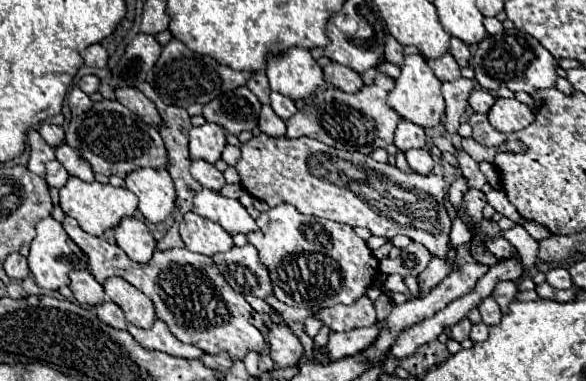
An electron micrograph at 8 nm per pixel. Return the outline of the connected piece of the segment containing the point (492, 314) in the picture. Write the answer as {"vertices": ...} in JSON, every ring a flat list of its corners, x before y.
{"vertices":[[486,297,482,303,480,303,480,315,482,315,482,323,486,325,496,325,500,323,502,319,502,311,498,307,498,303,492,299,492,297]]}

